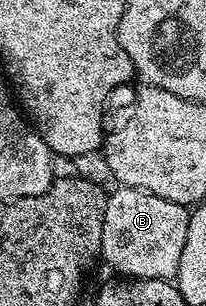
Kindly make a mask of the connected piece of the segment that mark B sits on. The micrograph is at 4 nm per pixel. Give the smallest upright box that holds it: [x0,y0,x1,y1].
[100,186,190,281]

